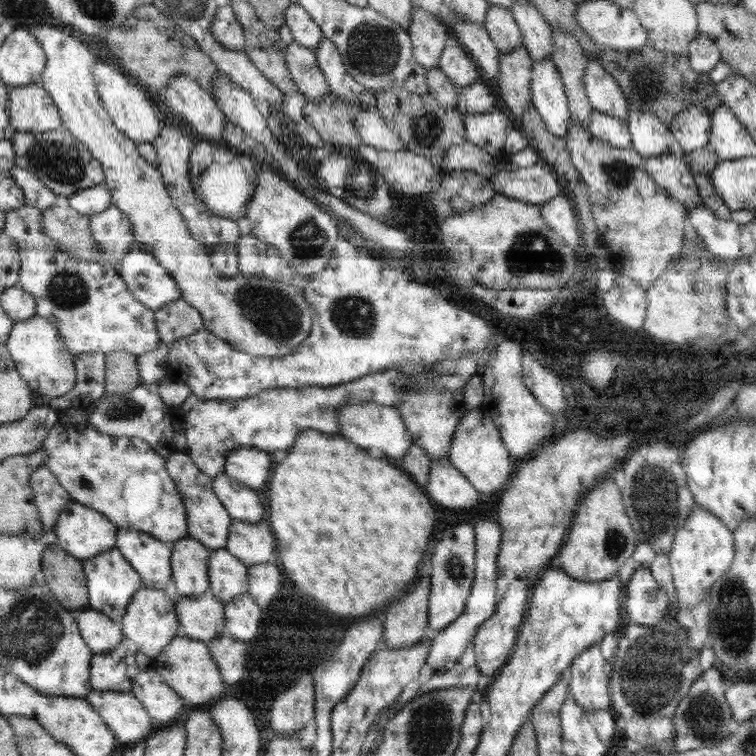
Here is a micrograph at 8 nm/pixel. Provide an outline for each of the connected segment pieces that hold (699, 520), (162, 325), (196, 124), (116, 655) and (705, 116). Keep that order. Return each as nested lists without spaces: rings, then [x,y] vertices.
[[[694,504],[690,516],[684,521],[684,524],[677,529],[674,535],[674,542],[669,552],[669,565],[673,576],[677,602],[676,607],[690,608],[696,606],[701,600],[707,600],[711,586],[720,580],[732,564],[735,555],[733,532],[716,515],[708,512]]]
[[[182,298],[165,304],[154,316],[158,336],[164,343],[172,344],[204,329],[201,314]]]
[[[185,74],[173,76],[163,88],[170,110],[174,110],[204,140],[220,140],[226,118],[214,96]]]
[[[122,643],[106,654],[92,655],[90,664],[91,689],[98,691],[129,693],[132,689],[132,681],[138,677],[139,673],[135,654],[131,654]]]
[[[689,106],[680,111],[668,125],[677,143],[686,153],[709,144],[711,137],[711,110]]]

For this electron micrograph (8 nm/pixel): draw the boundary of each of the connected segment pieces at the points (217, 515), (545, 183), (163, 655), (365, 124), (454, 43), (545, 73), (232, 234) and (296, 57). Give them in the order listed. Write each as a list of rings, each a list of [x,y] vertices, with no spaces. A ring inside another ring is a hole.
[[[178,451],[167,456],[165,465],[185,506],[187,536],[200,541],[200,544],[203,544],[210,552],[225,548],[233,520],[213,491],[213,478],[206,476],[188,455]]]
[[[541,161],[530,167],[507,165],[489,181],[496,194],[537,206],[548,204],[563,190],[553,169]]]
[[[182,633],[177,634],[152,660],[151,668],[191,709],[208,707],[214,702],[218,703],[224,696],[224,682],[218,665],[211,658],[207,643],[192,640]]]
[[[376,110],[357,112],[355,127],[363,144],[372,144],[372,146],[389,151],[406,150],[398,133],[385,123],[381,114]]]
[[[446,39],[446,46],[438,59],[439,69],[459,88],[472,84],[480,79],[480,70],[473,58],[465,51],[457,39]]]
[[[551,58],[536,60],[532,67],[531,102],[548,132],[565,139],[570,121],[567,96],[556,65]]]
[[[163,124],[160,136],[152,142],[156,151],[159,165],[157,169],[162,175],[164,184],[168,189],[172,204],[184,218],[184,223],[194,240],[199,241],[202,245],[212,252],[222,243],[237,243],[240,239],[240,226],[238,221],[216,216],[202,203],[197,197],[189,177],[189,158],[194,146],[190,136],[186,136],[182,130],[176,126],[167,126]]]
[[[290,42],[284,47],[284,58],[297,90],[308,100],[322,99],[330,92],[314,50]]]

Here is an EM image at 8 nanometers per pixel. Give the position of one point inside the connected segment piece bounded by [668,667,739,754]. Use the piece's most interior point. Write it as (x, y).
(703, 718)

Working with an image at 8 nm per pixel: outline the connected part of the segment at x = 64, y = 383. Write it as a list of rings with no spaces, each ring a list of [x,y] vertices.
[[[34,315],[31,319],[14,321],[5,346],[30,389],[34,406],[49,406],[51,400],[65,396],[74,388],[77,379],[75,356],[66,348],[59,330],[49,320]]]

